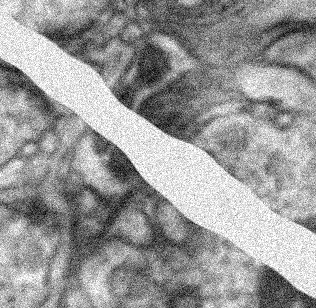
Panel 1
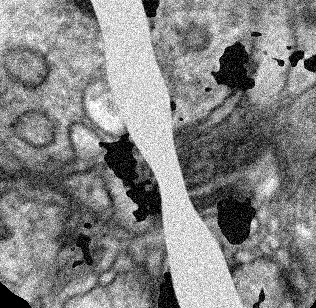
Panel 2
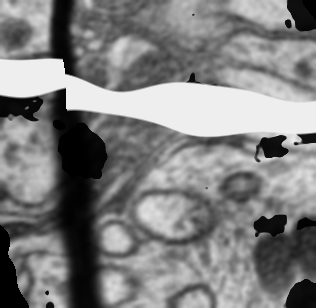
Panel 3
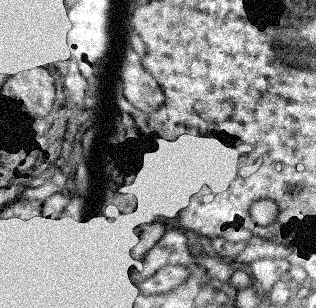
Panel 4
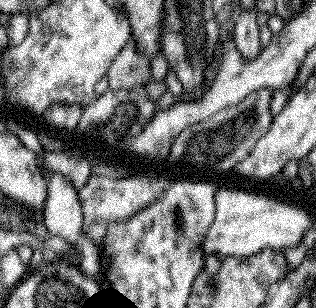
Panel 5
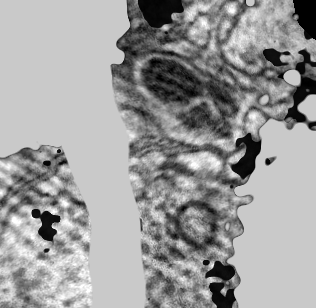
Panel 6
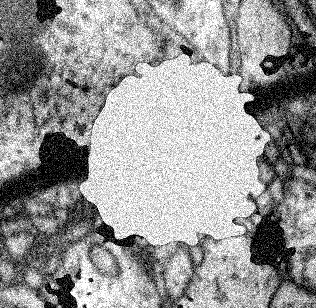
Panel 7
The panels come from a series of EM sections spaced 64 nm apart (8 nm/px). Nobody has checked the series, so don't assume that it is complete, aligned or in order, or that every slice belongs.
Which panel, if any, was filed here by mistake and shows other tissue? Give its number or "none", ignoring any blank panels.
5

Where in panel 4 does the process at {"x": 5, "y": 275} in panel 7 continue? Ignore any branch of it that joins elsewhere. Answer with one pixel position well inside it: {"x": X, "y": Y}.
{"x": 280, "y": 296}

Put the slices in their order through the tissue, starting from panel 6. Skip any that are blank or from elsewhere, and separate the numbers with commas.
6, 4, 7, 1, 2, 3

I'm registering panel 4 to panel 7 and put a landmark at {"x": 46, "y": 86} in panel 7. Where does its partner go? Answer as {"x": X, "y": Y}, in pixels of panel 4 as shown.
{"x": 257, "y": 63}

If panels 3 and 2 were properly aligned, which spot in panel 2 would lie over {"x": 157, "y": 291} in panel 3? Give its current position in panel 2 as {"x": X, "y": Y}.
{"x": 37, "y": 99}

